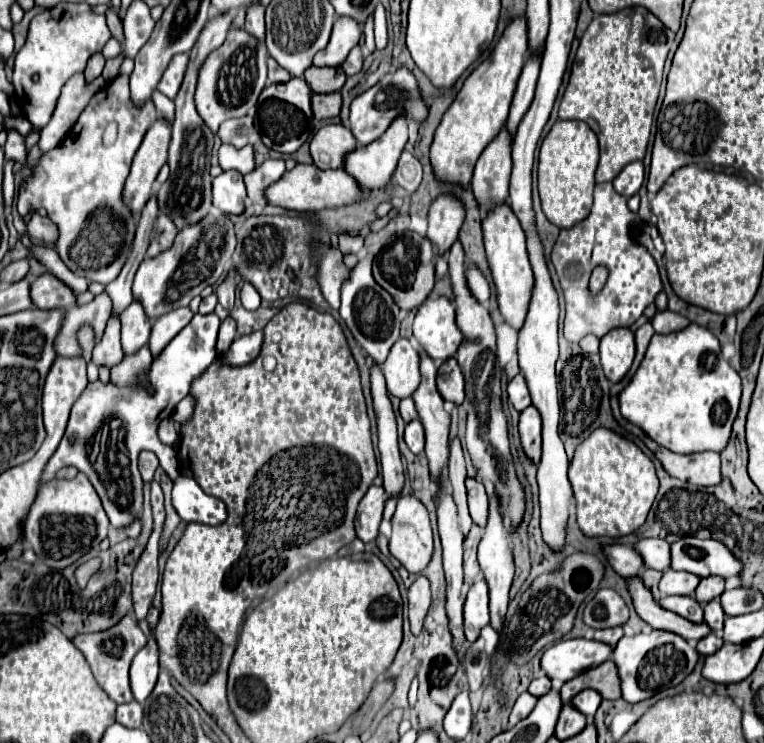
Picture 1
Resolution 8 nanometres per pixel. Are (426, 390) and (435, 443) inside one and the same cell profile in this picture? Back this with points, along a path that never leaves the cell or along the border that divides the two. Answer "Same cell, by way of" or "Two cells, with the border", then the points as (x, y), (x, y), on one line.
Same cell, by way of (429, 416)

